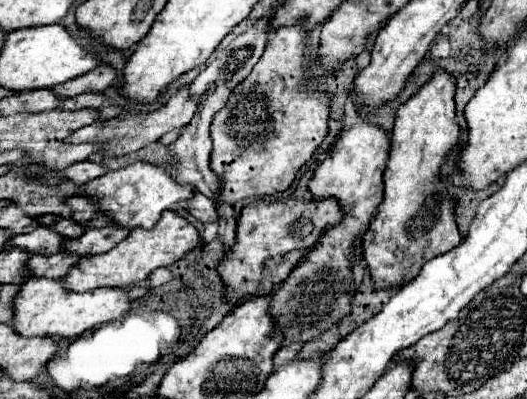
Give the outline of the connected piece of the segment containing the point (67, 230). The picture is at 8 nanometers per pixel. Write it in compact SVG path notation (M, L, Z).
M59 219L59 221L57 221L55 225L51 225L51 227L55 227L55 231L57 231L59 235L63 235L65 239L77 239L77 237L83 235L83 227L77 225L73 219Z

